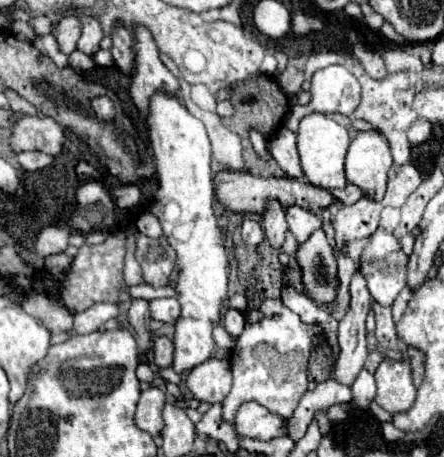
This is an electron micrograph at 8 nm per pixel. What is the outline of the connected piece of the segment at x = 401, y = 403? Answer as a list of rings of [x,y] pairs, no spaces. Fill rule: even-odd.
[[[383,360],[375,372],[377,396],[375,402],[389,414],[407,412],[417,398],[417,388],[411,376],[409,362]]]

